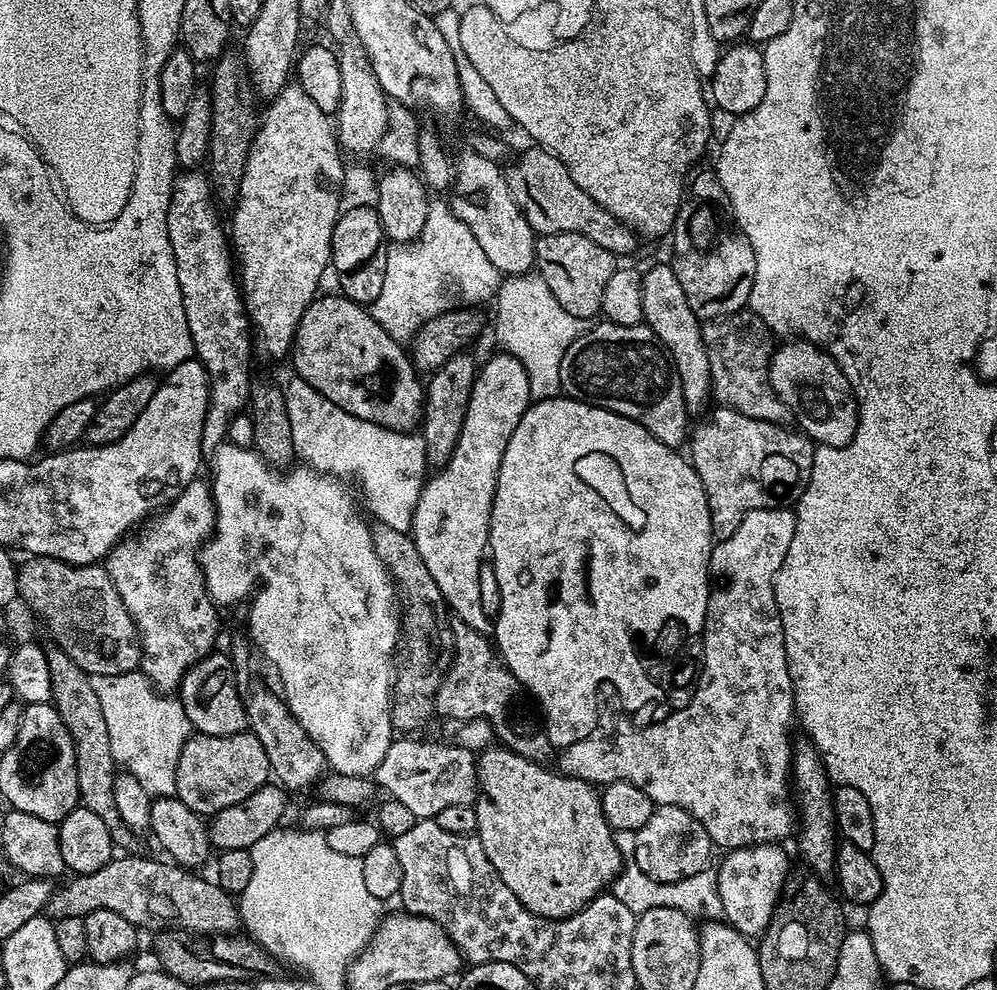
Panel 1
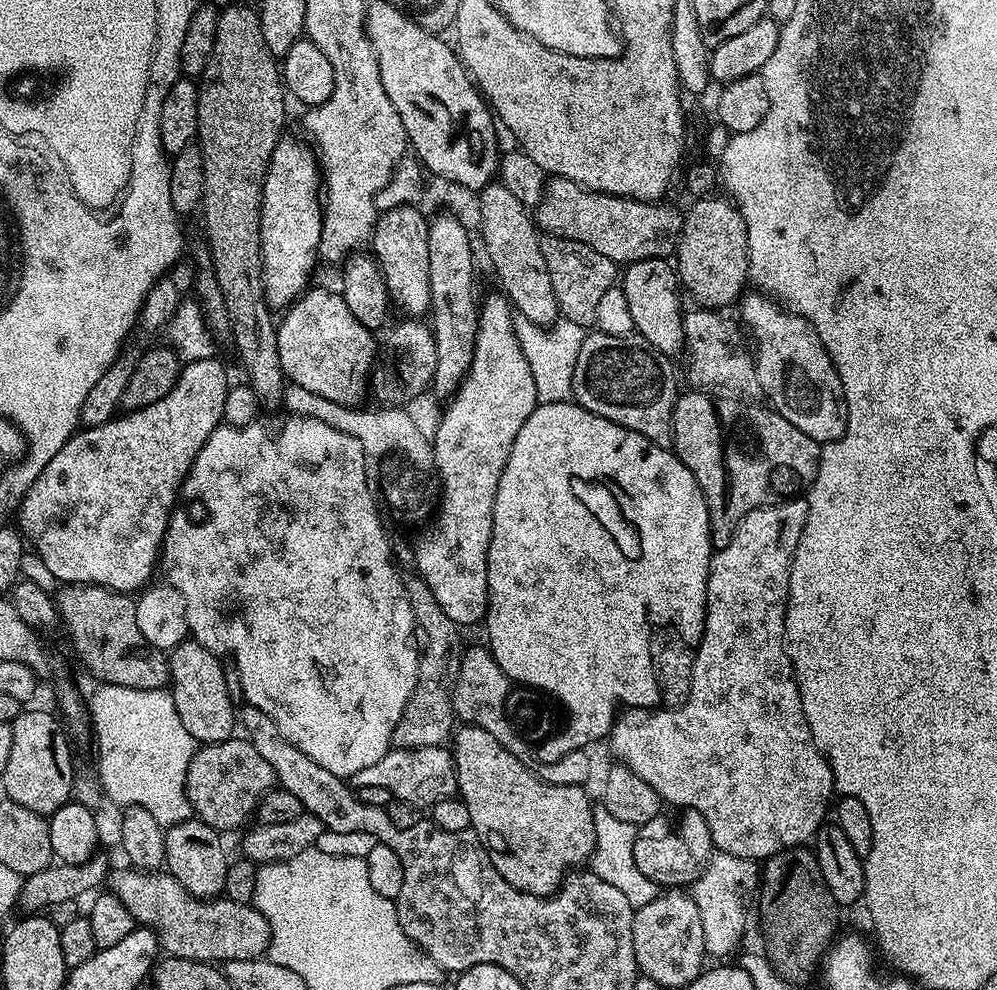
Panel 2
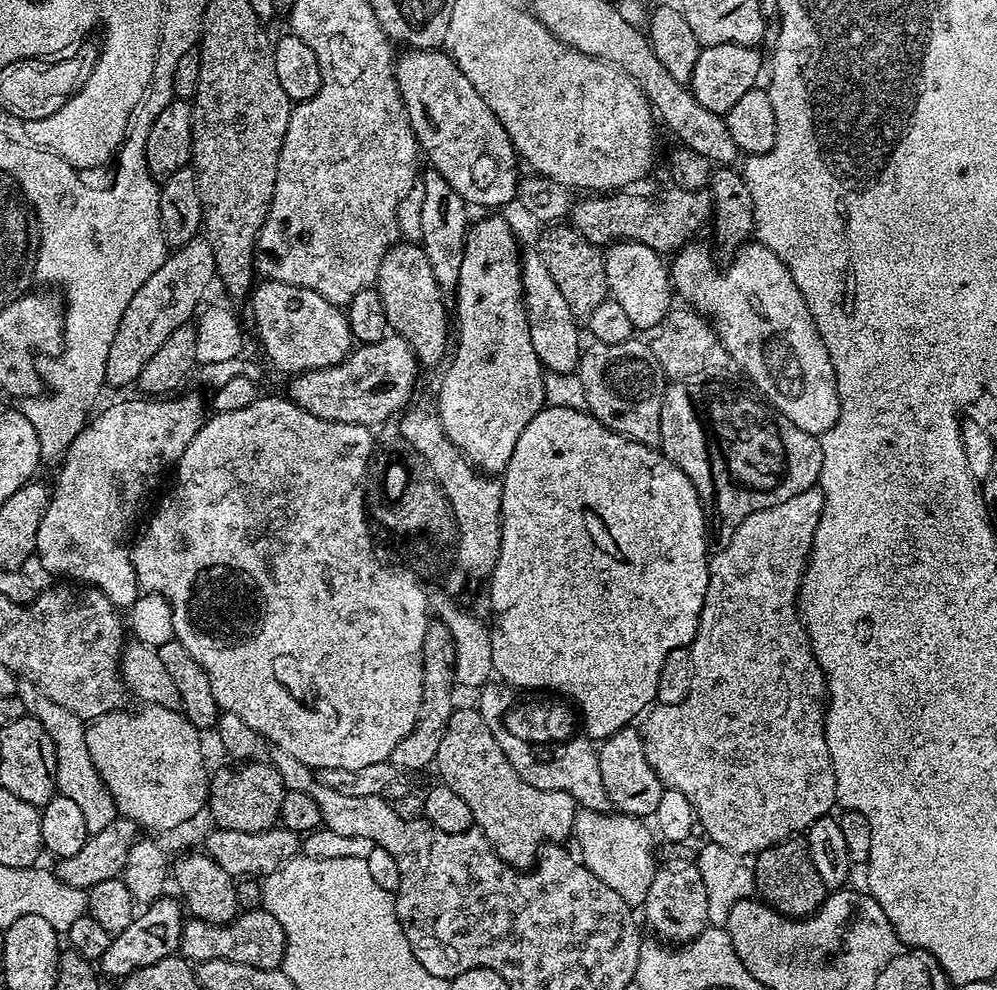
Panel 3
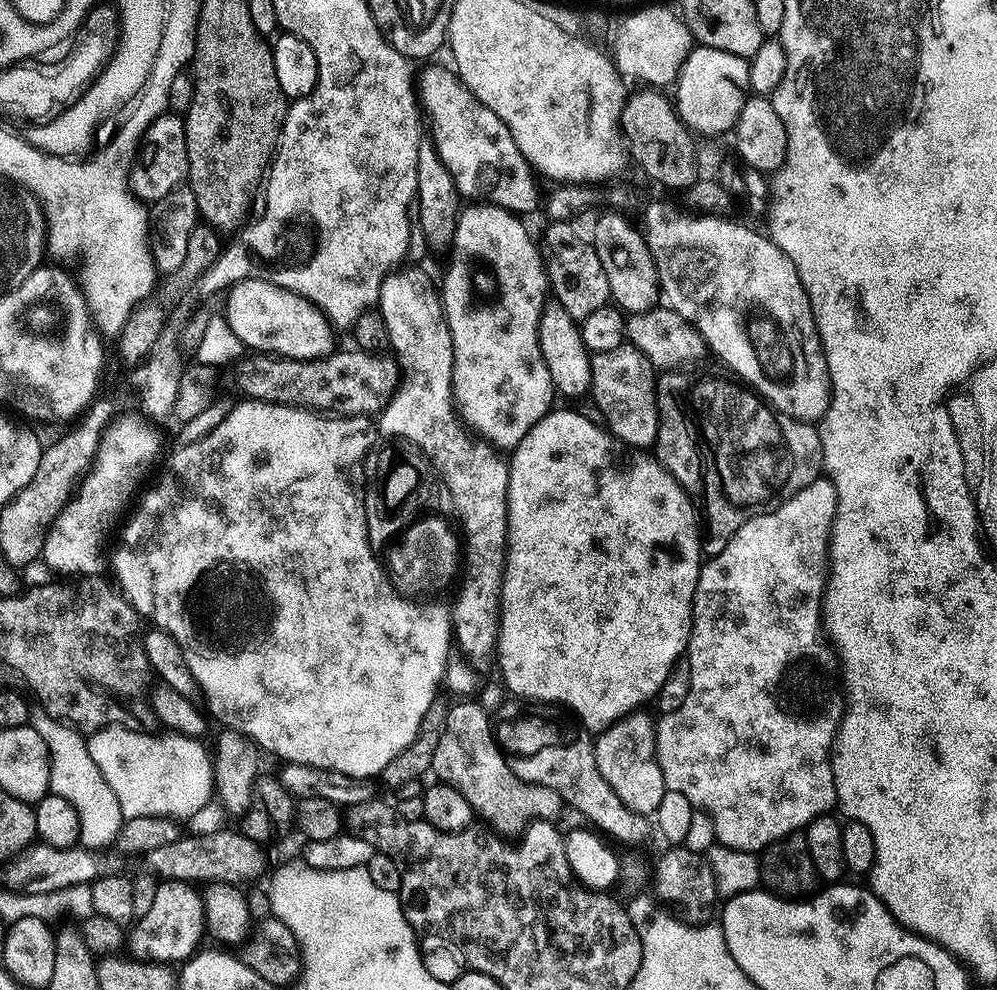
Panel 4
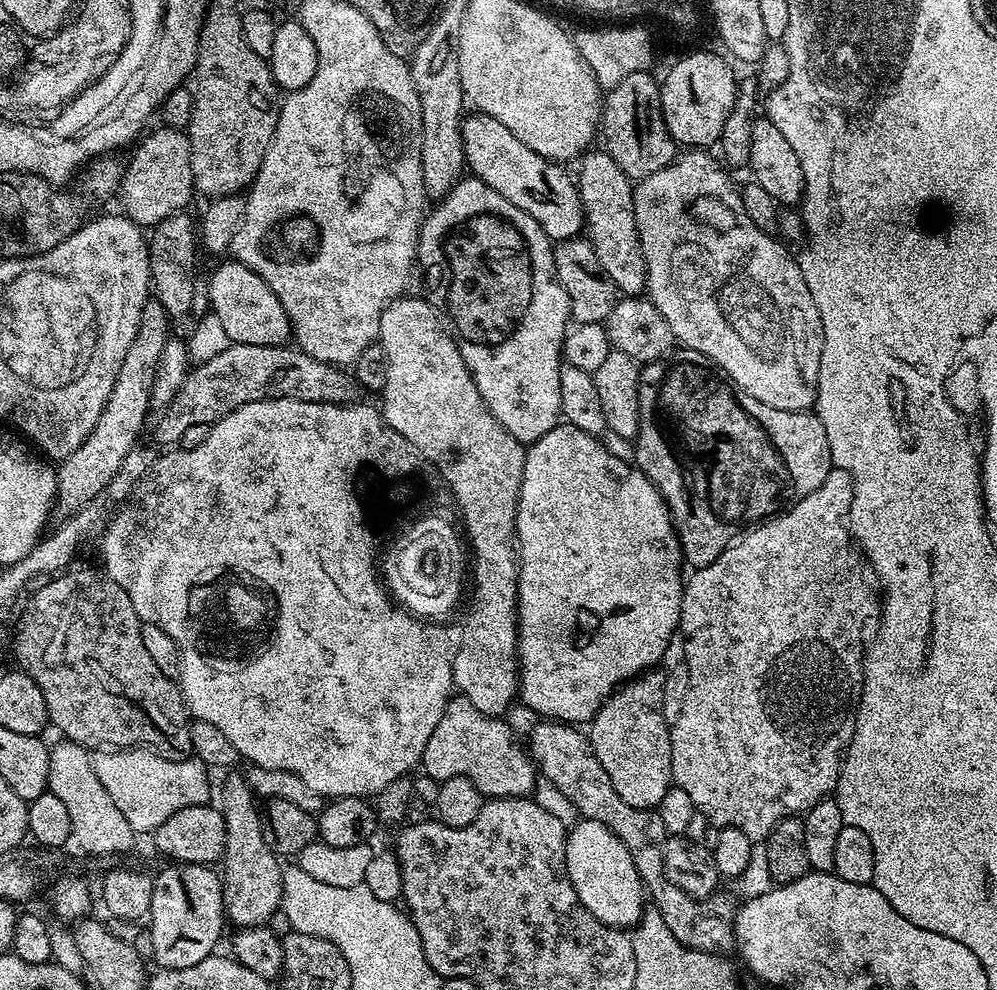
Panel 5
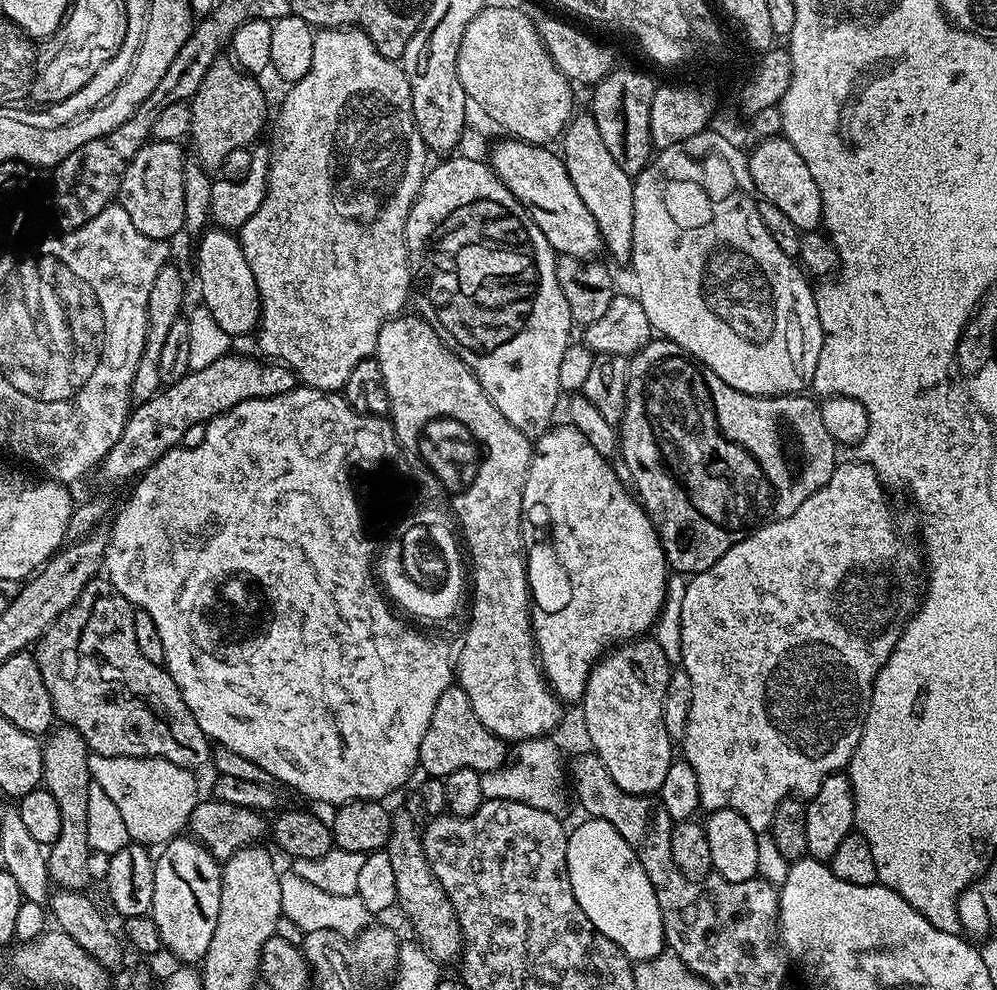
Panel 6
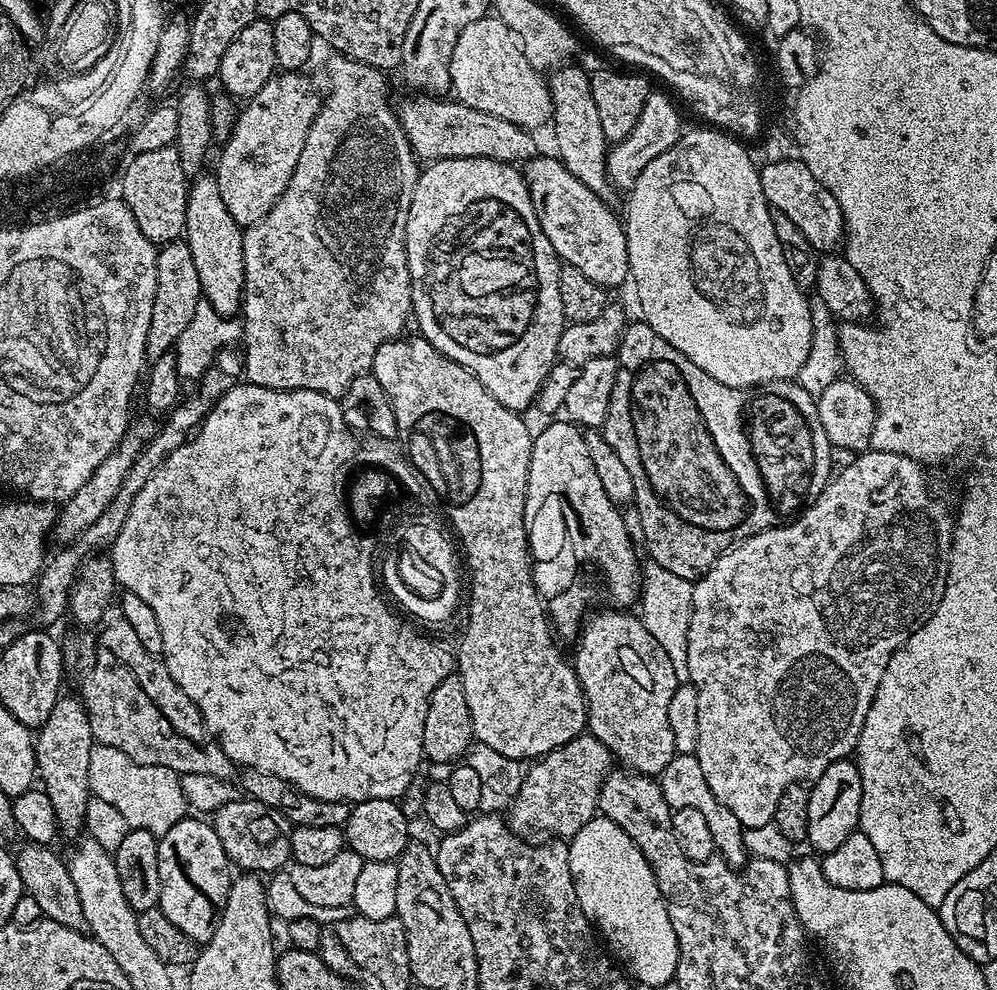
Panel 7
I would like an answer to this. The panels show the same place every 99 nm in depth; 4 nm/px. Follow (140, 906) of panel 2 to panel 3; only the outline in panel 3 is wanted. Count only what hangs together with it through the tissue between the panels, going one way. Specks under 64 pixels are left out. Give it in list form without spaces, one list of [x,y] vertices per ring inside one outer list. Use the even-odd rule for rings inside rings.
[[[263,906],[241,911],[229,924],[211,924],[195,918],[184,921],[179,955],[189,962],[201,960],[225,960],[242,966],[254,966],[258,970],[279,969],[284,963],[286,934],[282,922],[274,918]]]

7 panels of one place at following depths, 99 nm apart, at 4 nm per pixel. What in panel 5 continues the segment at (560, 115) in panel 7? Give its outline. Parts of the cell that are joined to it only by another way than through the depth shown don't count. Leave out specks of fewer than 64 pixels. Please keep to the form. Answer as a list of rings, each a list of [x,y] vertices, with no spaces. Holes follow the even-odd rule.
[[[605,150],[585,152],[579,157],[579,164],[578,191],[580,206],[584,210],[587,239],[592,241],[598,262],[602,262],[606,274],[610,274],[610,282],[614,282],[617,293],[624,296],[641,295],[647,289],[648,275],[636,215],[632,209],[633,181]]]

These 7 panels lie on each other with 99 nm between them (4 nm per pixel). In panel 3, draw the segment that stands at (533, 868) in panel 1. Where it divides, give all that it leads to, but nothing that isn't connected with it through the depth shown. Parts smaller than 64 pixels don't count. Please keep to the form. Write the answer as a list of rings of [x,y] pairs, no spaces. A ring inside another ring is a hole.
[[[457,707],[453,711],[450,722],[446,722],[446,734],[442,734],[434,768],[435,771],[440,771],[439,779],[442,783],[450,786],[450,790],[458,793],[466,802],[466,806],[470,806],[473,825],[484,833],[498,858],[505,860],[510,868],[531,869],[537,863],[540,849],[545,844],[560,844],[567,836],[569,839],[573,835],[578,811],[576,800],[565,792],[538,790],[538,786],[530,786],[530,782],[521,778],[506,760],[506,755],[502,754],[494,734],[475,707]]]

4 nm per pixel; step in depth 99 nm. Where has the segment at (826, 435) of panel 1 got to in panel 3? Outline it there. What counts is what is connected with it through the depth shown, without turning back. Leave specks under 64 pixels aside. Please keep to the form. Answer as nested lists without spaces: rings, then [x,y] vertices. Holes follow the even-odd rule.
[[[759,242],[741,244],[725,268],[716,265],[711,247],[708,249],[706,245],[696,243],[685,244],[670,260],[672,286],[679,299],[681,296],[684,299],[681,301],[711,319],[718,338],[732,355],[732,364],[740,367],[756,383],[757,390],[761,392],[757,393],[771,407],[790,418],[798,430],[806,430],[806,434],[817,438],[823,437],[824,432],[838,422],[840,413],[836,375],[826,342],[822,342],[822,334],[818,334],[818,326],[810,314],[810,306],[806,306],[806,298],[802,298],[802,290],[798,290],[794,278],[790,278],[790,270],[782,258]]]

